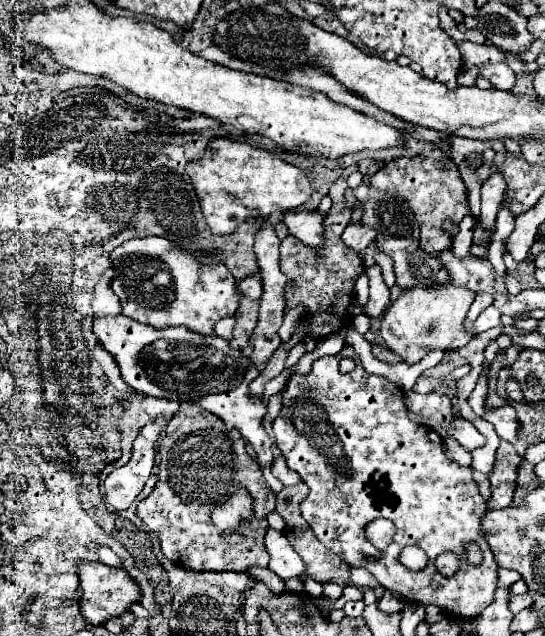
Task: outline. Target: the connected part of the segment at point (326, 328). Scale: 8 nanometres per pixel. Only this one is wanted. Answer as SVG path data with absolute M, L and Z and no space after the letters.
M358 166L344 168L342 176L332 184L328 192L328 196L332 198L332 208L324 220L324 238L326 238L324 250L316 254L312 248L304 246L294 236L286 236L280 244L280 266L282 266L282 272L288 276L286 310L294 308L300 302L306 304L306 312L300 324L306 326L306 334L312 338L324 338L352 324L352 316L346 310L348 310L348 304L354 300L354 280L358 278L358 274L364 272L364 264L360 256L352 248L340 242L340 234L344 232L352 216L352 208L346 208L342 202L342 196L346 190L346 178L352 172L358 172Z

